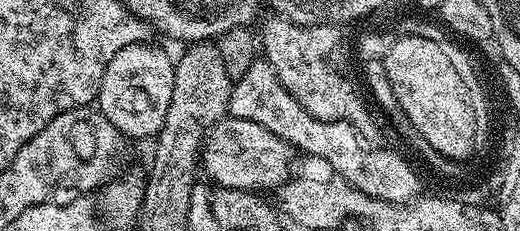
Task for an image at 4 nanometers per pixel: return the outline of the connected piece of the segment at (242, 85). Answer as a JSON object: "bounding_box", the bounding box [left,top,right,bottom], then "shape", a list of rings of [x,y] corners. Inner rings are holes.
{"bounding_box":[228,60,421,203],"shape":[[[257,60],[246,76],[235,79],[228,101],[228,114],[233,118],[254,120],[282,140],[286,140],[301,155],[321,158],[329,162],[355,190],[378,200],[411,203],[421,193],[416,170],[400,154],[392,150],[376,150],[368,154],[361,135],[348,122],[319,122],[278,80],[274,68],[266,60]]]}

